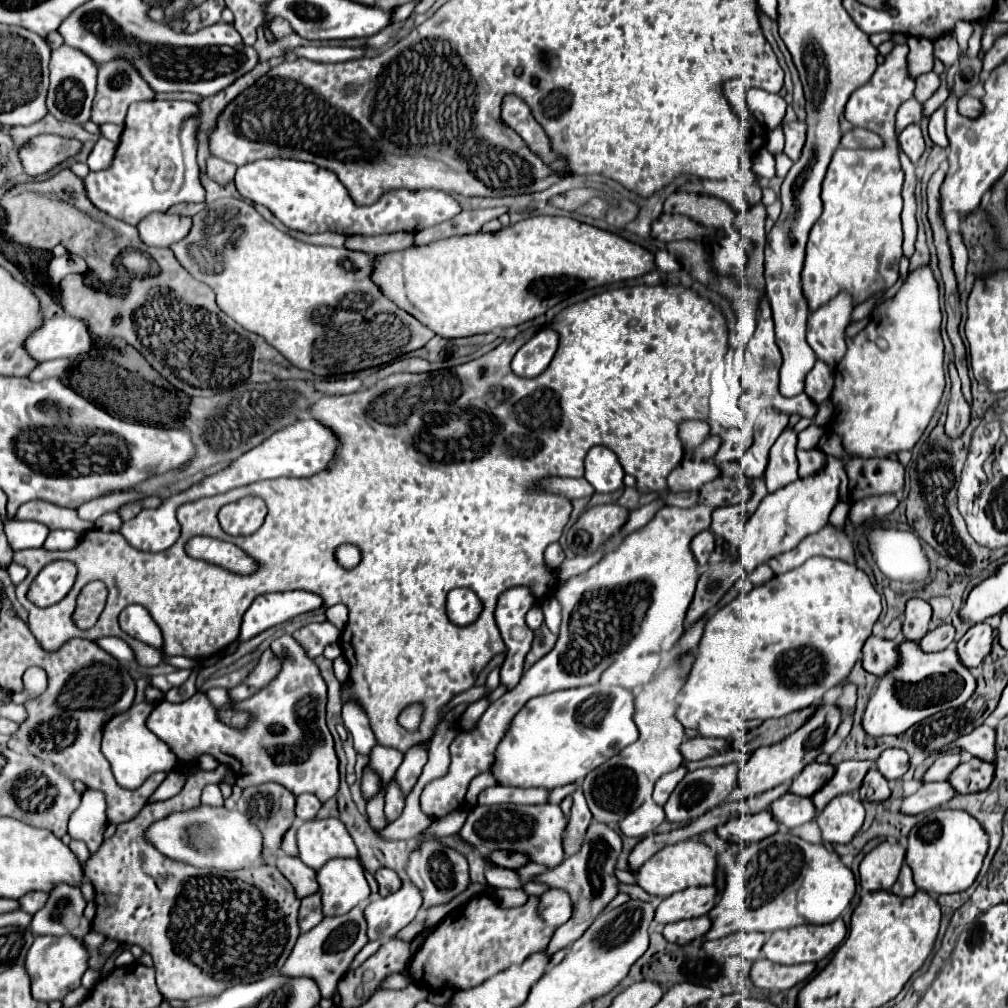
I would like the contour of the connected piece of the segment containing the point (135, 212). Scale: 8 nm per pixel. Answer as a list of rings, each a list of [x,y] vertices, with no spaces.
[[[134,102],[128,108],[126,128],[112,166],[104,172],[90,172],[84,178],[88,198],[94,206],[112,218],[136,226],[148,214],[166,212],[178,202],[202,202],[202,184],[196,164],[198,114],[200,108],[196,102]]]

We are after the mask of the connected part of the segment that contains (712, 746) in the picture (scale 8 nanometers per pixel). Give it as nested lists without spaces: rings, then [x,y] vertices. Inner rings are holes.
[[[696,736],[696,738],[684,740],[682,746],[680,746],[680,752],[682,752],[684,760],[702,760],[702,758],[720,754],[720,752],[724,752],[728,748],[730,748],[730,742],[728,740]]]

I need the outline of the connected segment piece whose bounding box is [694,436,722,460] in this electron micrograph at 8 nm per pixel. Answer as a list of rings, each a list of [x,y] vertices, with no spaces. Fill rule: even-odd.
[[[710,436],[710,438],[706,438],[706,442],[698,448],[698,452],[696,452],[694,458],[702,460],[702,458],[708,458],[708,456],[714,456],[714,452],[718,452],[720,444],[722,444],[722,436]]]

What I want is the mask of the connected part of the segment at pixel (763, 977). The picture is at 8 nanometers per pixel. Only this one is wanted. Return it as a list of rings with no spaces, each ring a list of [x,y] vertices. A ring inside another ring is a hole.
[[[760,958],[750,966],[750,980],[754,986],[764,990],[788,990],[794,984],[806,980],[814,968],[816,964],[782,966],[768,962],[766,958]]]

